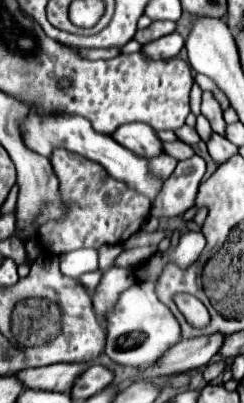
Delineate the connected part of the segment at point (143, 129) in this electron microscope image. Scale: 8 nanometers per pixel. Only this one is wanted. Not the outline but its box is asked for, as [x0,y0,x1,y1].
[113,123,163,157]

